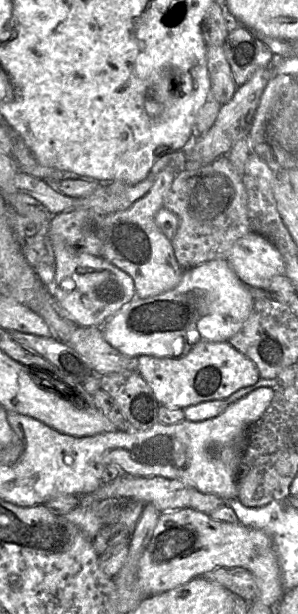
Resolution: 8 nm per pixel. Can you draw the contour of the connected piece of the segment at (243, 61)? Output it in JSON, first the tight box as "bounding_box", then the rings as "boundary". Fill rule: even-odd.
{"bounding_box":[224,25,275,87],"boundary":[[[241,25],[228,33],[224,49],[237,87],[259,69],[272,65],[275,57],[262,40]]]}

